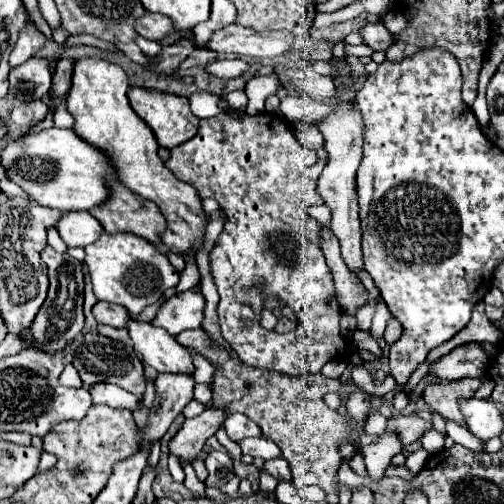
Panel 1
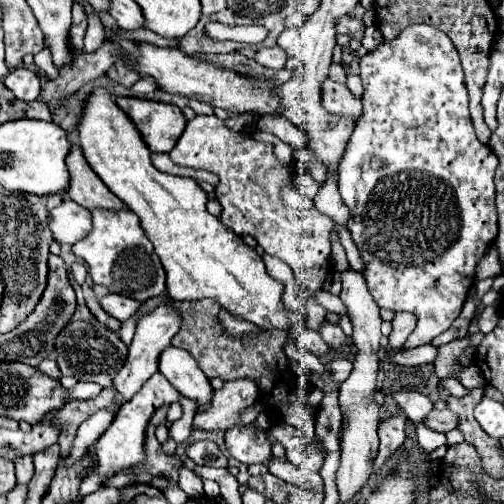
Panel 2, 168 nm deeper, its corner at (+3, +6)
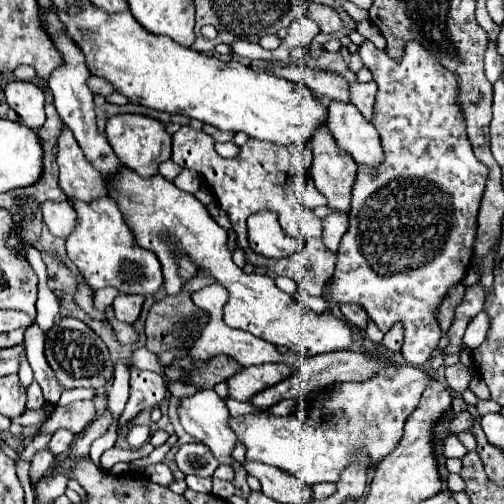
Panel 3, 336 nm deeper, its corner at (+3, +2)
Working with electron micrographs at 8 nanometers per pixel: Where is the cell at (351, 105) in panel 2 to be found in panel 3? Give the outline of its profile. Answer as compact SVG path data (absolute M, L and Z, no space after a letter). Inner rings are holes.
M329 102L327 126L341 150L345 150L357 164L379 166L383 162L383 148L379 134L363 114L345 102Z

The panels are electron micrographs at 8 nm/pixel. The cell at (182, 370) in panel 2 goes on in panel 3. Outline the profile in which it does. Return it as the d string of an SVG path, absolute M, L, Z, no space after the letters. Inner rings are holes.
M201 390L189 398L183 398L181 400L181 406L179 406L179 418L181 418L181 424L183 428L195 436L199 442L203 442L217 458L219 464L225 464L225 466L233 466L233 448L235 448L235 434L231 432L231 428L227 426L227 418L229 418L229 412L227 412L227 406L225 402L213 392L213 390Z

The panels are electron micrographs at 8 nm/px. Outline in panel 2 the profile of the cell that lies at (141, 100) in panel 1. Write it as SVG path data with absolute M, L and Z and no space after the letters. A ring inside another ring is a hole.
M119 96L115 102L135 122L151 152L171 152L187 126L185 114L175 104L139 100L131 96Z

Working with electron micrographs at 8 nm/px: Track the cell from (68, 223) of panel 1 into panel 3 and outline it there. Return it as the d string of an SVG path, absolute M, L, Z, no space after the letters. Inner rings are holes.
M65 200L65 202L43 202L41 210L43 210L43 222L47 224L49 232L55 238L67 238L73 232L77 216L75 216L75 210L73 210L69 200Z

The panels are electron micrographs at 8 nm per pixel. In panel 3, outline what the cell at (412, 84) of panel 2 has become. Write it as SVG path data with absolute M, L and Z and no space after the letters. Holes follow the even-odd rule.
M365 40L357 52L363 64L373 72L379 86L375 96L373 126L381 136L385 160L377 168L359 166L357 184L353 188L353 206L349 212L349 230L341 238L337 264L331 278L329 294L323 300L329 306L359 304L379 326L403 322L405 338L401 354L413 366L425 366L437 350L441 330L435 312L447 290L463 280L473 254L477 234L477 210L487 182L487 166L481 164L465 134L463 112L457 106L455 76L439 64L419 42L409 42L401 60L393 60L371 40Z

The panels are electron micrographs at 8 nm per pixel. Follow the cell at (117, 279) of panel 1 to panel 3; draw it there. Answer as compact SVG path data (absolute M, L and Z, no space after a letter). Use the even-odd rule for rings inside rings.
M101 196L91 202L71 200L71 204L77 212L77 226L67 238L67 256L79 268L85 282L93 290L113 286L121 294L153 296L163 284L161 264L153 252L135 244L135 236L115 200L111 196Z

